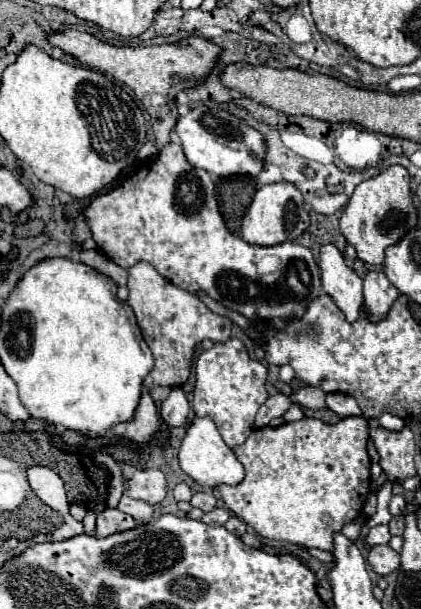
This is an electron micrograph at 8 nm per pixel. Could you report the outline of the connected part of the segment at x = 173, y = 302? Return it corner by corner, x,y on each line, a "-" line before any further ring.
137,262
129,268
129,306
133,308
139,328
147,346
153,352
155,366
145,378
145,388
155,386
181,386
191,374
191,360
195,346
211,338
213,342
225,342
231,334
231,320
211,312
195,294
181,290
179,286
171,284
163,278
149,262

